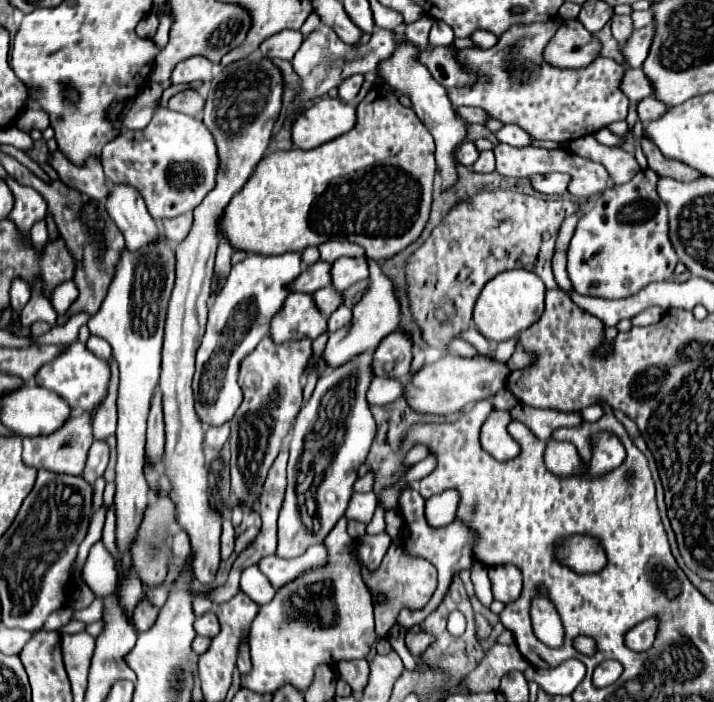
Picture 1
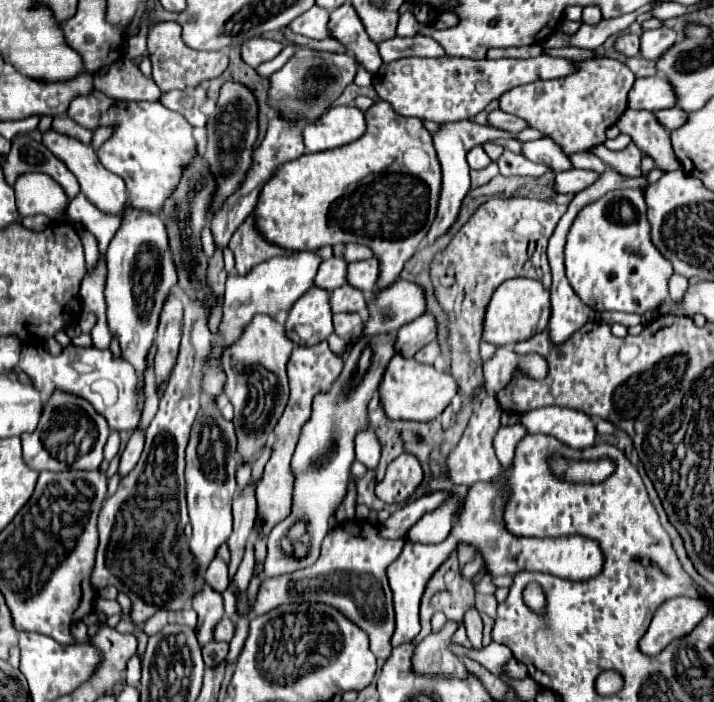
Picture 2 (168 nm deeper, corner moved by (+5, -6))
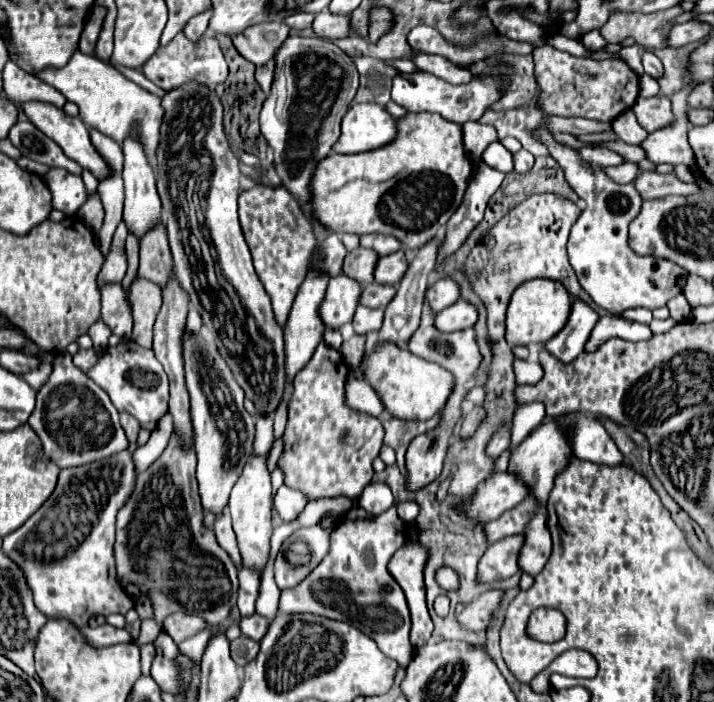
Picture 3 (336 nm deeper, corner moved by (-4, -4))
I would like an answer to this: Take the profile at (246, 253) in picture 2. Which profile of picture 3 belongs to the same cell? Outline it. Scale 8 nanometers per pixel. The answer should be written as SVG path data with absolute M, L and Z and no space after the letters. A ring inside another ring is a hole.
M255 184L239 196L239 222L253 256L255 272L271 296L275 318L281 326L285 326L299 286L307 276L309 258L317 244L313 224L287 188L271 188L263 184Z

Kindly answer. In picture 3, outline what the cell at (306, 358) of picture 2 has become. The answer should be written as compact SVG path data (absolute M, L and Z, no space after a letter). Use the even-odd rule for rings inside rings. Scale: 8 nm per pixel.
M321 340L311 360L293 378L293 396L287 404L289 422L277 468L283 472L283 484L303 492L309 502L337 496L357 502L373 478L371 462L379 454L385 432L379 418L347 406L347 376L343 356Z

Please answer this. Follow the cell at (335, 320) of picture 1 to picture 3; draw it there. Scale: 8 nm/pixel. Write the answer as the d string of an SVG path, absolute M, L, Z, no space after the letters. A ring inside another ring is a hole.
M359 306L359 308L355 310L355 316L353 316L353 328L355 328L355 334L377 332L377 330L381 328L381 322L383 322L383 310L381 310L381 308L371 310L371 308Z

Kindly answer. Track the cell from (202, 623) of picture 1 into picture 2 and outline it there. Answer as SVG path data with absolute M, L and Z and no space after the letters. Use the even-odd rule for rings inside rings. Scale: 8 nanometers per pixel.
M224 616L214 630L214 640L216 642L230 642L232 636L234 636L234 622L228 616Z

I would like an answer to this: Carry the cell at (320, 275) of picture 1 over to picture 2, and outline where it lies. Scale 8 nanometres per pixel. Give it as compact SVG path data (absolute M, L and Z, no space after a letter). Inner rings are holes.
M342 258L324 260L316 276L316 286L332 292L344 284L348 284L348 262Z

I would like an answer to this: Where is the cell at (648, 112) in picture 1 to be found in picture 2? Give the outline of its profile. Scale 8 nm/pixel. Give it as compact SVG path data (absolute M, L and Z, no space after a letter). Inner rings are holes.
M674 106L674 108L668 108L668 110L660 110L656 112L656 118L662 126L666 126L668 130L676 130L678 126L686 124L686 118L688 118L688 112L682 112L682 108Z

